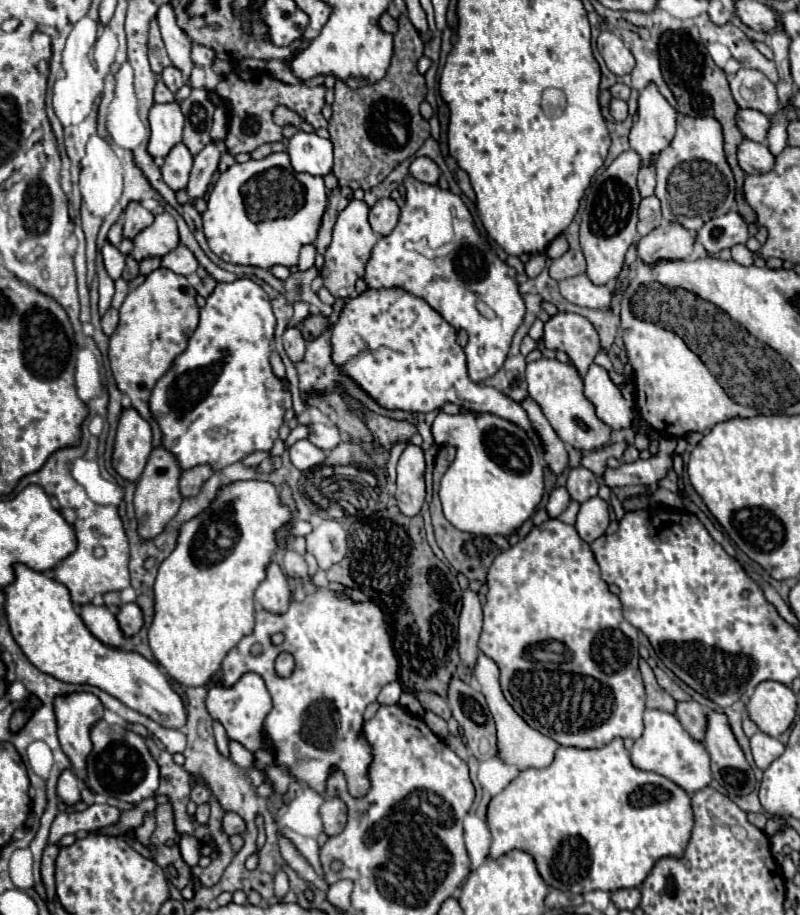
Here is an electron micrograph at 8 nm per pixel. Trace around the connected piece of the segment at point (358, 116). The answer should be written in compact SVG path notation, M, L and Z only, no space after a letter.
M403 14L399 16L399 32L395 34L395 50L391 58L391 66L387 74L361 90L351 90L343 80L335 82L335 102L333 102L333 116L329 120L329 134L331 142L335 146L335 166L333 174L339 180L339 186L351 188L351 190L371 190L381 180L389 176L389 172L403 160L411 158L429 138L429 124L419 114L419 104L425 100L425 78L417 72L417 60L423 56L423 40L421 34L415 30L415 26L409 22L409 18Z

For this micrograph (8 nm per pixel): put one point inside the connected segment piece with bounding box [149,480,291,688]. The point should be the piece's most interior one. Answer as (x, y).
(204, 601)

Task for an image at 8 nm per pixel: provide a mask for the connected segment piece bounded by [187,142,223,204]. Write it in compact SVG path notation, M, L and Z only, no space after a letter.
M211 142L195 156L191 178L189 178L189 184L187 184L187 196L189 196L191 204L205 196L205 192L211 184L211 178L217 172L221 152L223 152L223 148Z

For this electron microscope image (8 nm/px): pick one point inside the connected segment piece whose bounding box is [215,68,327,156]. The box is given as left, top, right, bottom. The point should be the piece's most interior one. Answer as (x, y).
(250, 96)

